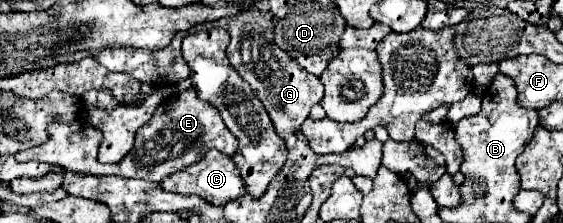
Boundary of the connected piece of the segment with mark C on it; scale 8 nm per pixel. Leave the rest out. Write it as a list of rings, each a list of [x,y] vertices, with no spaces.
[[[211,150],[205,154],[205,158],[189,168],[185,168],[185,172],[177,172],[177,174],[171,174],[169,178],[165,178],[161,182],[161,186],[167,190],[167,192],[177,192],[177,194],[197,194],[201,198],[205,198],[207,202],[215,204],[215,206],[221,206],[221,204],[227,204],[229,200],[237,200],[245,194],[245,186],[243,186],[243,180],[241,180],[241,174],[237,172],[237,166],[233,164],[233,160],[217,150]]]

